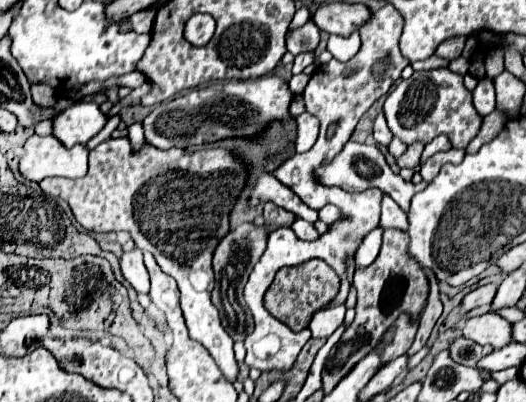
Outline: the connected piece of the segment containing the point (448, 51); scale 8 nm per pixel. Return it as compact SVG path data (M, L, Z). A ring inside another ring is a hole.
M451 39L449 43L441 43L441 45L439 45L437 55L451 61L451 59L455 59L455 57L461 55L463 47L465 47L465 39Z

